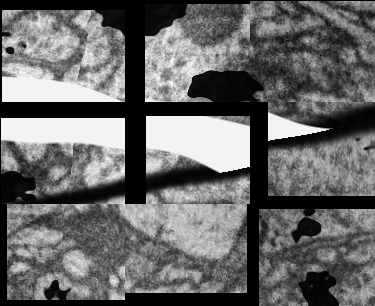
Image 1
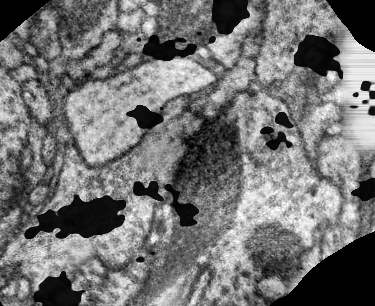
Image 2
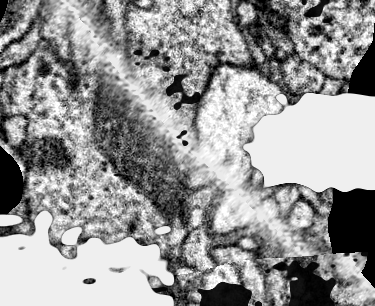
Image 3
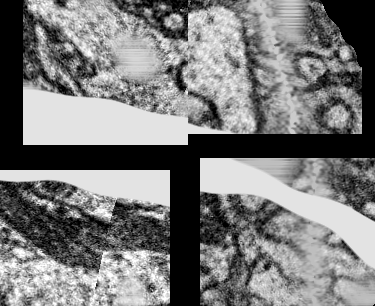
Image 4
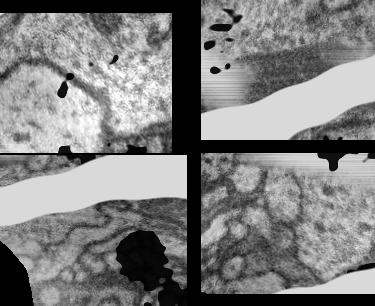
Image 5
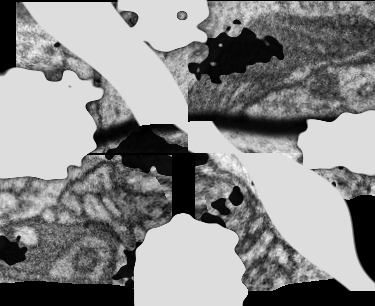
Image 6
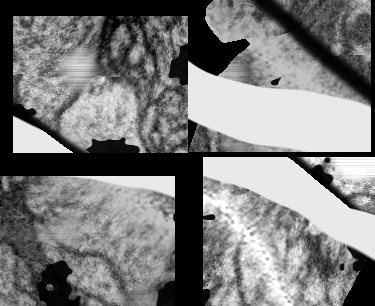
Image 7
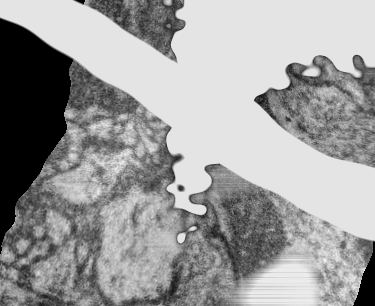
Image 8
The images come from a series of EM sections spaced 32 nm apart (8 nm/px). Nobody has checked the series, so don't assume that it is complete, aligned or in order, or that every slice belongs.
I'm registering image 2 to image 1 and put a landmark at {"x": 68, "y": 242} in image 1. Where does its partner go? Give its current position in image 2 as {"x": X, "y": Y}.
{"x": 200, "y": 0}

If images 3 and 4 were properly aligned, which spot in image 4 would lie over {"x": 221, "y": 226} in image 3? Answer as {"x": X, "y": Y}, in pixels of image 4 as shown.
{"x": 256, "y": 206}

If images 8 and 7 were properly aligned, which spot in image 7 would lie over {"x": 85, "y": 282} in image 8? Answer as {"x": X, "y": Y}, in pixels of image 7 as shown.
{"x": 152, "y": 112}

